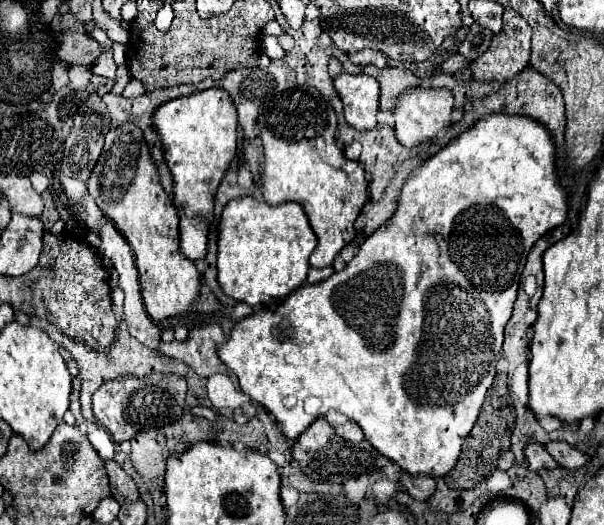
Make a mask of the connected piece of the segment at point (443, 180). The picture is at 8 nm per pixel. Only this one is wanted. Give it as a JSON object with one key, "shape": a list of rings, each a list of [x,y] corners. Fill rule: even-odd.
{"shape":[[[493,114],[479,120],[459,138],[451,140],[441,152],[425,160],[405,182],[399,196],[397,210],[391,220],[379,226],[359,248],[355,258],[341,270],[331,274],[319,284],[303,284],[277,310],[259,310],[235,324],[231,336],[225,344],[219,346],[219,358],[225,366],[235,372],[239,378],[241,390],[255,402],[263,404],[281,424],[281,432],[287,440],[295,442],[317,418],[323,418],[329,410],[345,414],[349,420],[357,422],[365,432],[365,440],[375,446],[383,456],[399,464],[409,474],[423,476],[445,476],[457,462],[461,444],[471,432],[479,410],[485,402],[485,394],[495,378],[495,366],[501,358],[503,328],[511,318],[513,304],[517,298],[517,284],[527,260],[531,246],[555,226],[561,226],[567,220],[567,194],[559,186],[555,170],[555,146],[549,132],[527,116],[505,116]]]}

